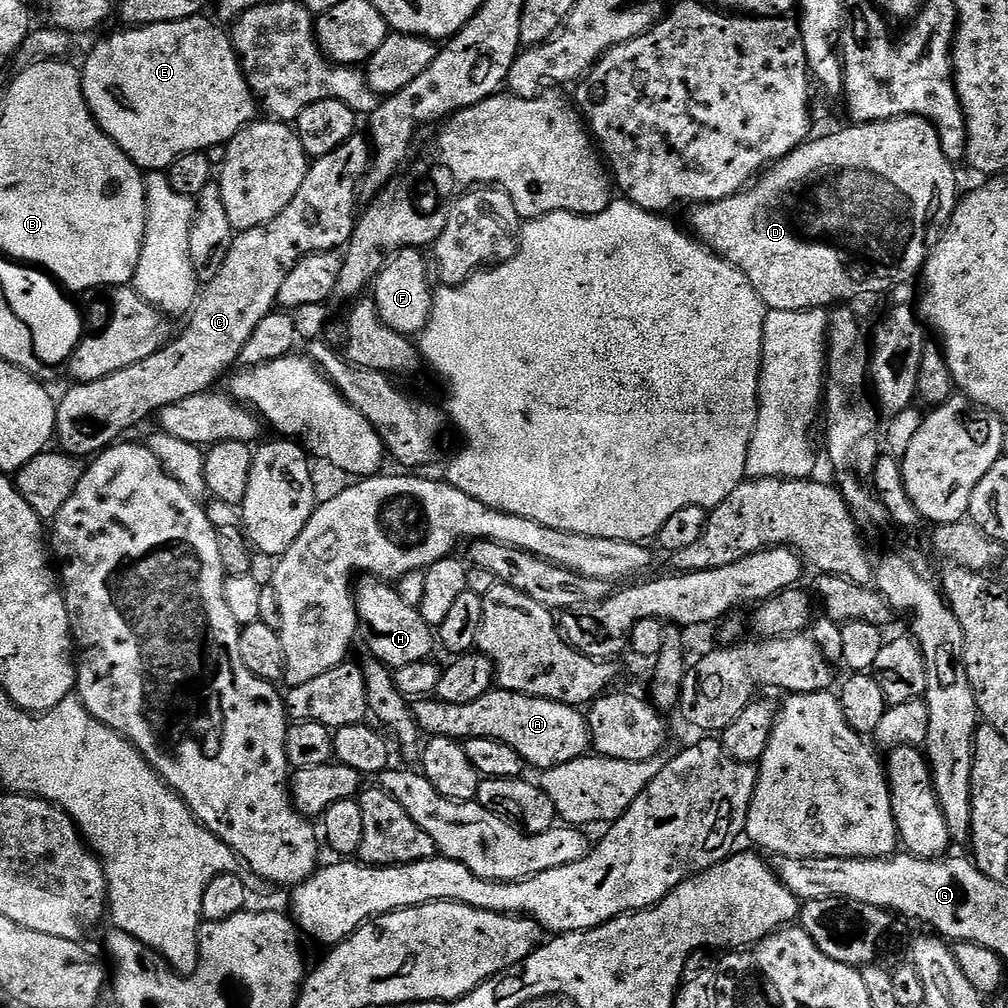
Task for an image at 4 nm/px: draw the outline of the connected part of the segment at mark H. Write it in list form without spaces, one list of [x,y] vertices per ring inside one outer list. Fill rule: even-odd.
[[[367,574],[361,575],[359,579],[355,581],[354,584],[354,595],[356,598],[356,616],[360,620],[360,628],[363,631],[368,631],[368,648],[373,657],[375,659],[381,660],[389,670],[395,670],[401,668],[402,666],[410,666],[410,662],[422,662],[423,660],[429,659],[433,654],[432,651],[437,650],[438,648],[438,640],[437,637],[434,635],[434,628],[433,625],[428,624],[425,622],[424,617],[420,614],[419,608],[412,608],[408,603],[404,601],[403,598],[400,597],[399,591],[391,583],[385,582],[377,577],[369,576]]]

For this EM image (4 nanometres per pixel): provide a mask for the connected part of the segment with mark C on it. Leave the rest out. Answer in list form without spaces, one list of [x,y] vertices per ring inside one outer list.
[[[360,134],[352,135],[332,153],[313,159],[302,186],[298,186],[298,194],[294,194],[290,206],[286,206],[286,210],[282,210],[278,218],[262,226],[254,226],[245,232],[235,233],[226,260],[222,262],[218,274],[203,285],[204,293],[201,294],[197,304],[195,301],[187,317],[188,325],[185,326],[181,336],[179,333],[168,341],[165,348],[158,350],[158,354],[146,358],[141,364],[126,366],[126,370],[106,374],[106,378],[98,378],[94,382],[73,383],[72,389],[64,397],[59,397],[56,405],[55,439],[58,442],[60,440],[59,447],[67,455],[77,458],[95,457],[105,448],[111,448],[123,437],[120,436],[123,432],[130,431],[147,416],[155,417],[160,409],[174,402],[182,402],[182,398],[194,398],[194,394],[215,389],[224,372],[231,373],[237,367],[243,347],[250,342],[254,330],[257,330],[258,324],[277,307],[278,290],[282,290],[286,274],[290,274],[290,270],[294,270],[294,266],[302,258],[315,252],[343,249],[351,238],[358,219],[358,207],[356,208],[358,189],[368,173],[373,158],[373,149],[369,141],[364,136],[363,140],[360,136]]]

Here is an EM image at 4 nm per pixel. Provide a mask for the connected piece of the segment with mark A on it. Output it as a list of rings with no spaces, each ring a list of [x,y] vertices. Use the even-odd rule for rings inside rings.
[[[493,690],[482,694],[482,698],[474,698],[474,702],[465,704],[447,704],[435,698],[420,698],[412,704],[412,712],[416,716],[416,724],[425,737],[441,736],[461,742],[474,738],[497,740],[517,752],[524,759],[525,765],[532,767],[533,764],[537,770],[574,762],[578,758],[589,755],[594,744],[592,729],[588,727],[588,717],[579,707],[533,696],[523,696],[517,692]]]

